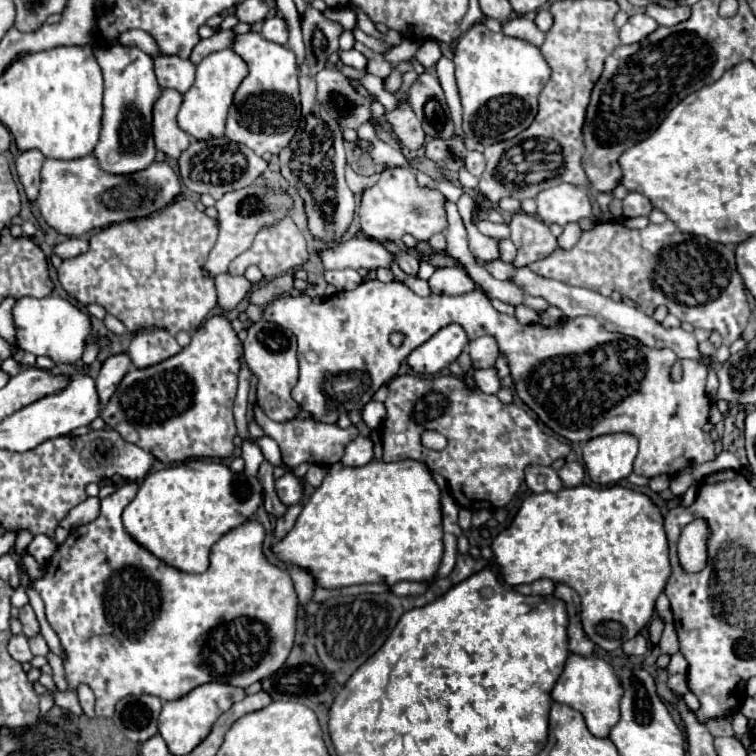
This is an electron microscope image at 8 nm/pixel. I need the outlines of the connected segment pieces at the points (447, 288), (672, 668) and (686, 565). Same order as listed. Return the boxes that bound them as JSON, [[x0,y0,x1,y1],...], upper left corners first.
[[429,267,475,295],[667,653,687,675],[677,519,707,571]]

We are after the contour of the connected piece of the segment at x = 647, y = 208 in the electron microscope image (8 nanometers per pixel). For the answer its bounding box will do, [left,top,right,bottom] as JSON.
[623,193,653,219]

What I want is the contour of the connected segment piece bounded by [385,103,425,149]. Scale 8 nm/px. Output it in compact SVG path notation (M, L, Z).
M405 103L399 109L385 113L385 121L391 125L391 129L395 131L395 135L399 137L399 141L407 149L419 149L419 147L423 147L425 133L421 129L421 123L419 123L419 119L415 117L415 113Z

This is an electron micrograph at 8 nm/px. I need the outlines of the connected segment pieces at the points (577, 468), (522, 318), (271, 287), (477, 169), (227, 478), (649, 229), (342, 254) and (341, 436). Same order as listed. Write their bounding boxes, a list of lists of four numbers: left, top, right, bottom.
[[559,461,585,487],[515,305,539,325],[249,273,293,305],[465,151,485,177],[123,459,263,573],[529,221,751,345],[317,239,393,269],[255,407,359,467]]

